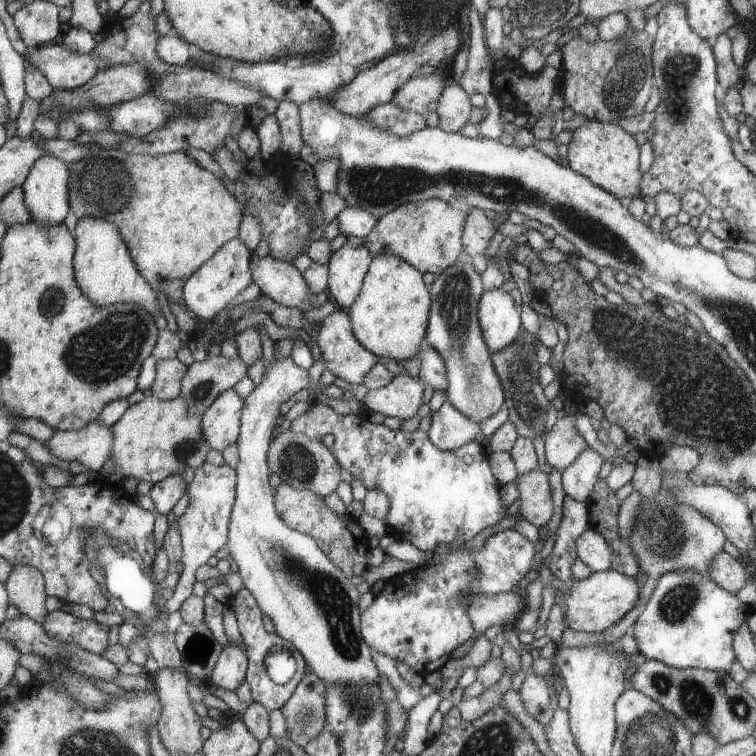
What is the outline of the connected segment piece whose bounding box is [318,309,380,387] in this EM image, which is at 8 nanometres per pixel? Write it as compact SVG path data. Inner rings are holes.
M337 309L333 314L324 317L320 326L318 344L326 372L346 380L354 387L363 384L370 369L380 361L379 356L368 350L366 346L362 346L362 342L353 334L352 323L346 310Z

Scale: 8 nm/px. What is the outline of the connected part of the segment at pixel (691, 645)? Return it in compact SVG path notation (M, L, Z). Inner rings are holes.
M695 571L669 572L663 574L657 582L652 597L633 624L631 634L636 639L638 652L647 659L660 661L677 669L708 669L726 673L736 660L733 649L734 636L742 624L746 624L749 608L734 593L719 587L712 580L712 576L699 575Z

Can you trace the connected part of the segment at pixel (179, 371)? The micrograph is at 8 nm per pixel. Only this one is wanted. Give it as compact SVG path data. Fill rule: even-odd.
M160 359L156 363L156 378L150 392L163 401L175 399L181 393L181 382L189 367L179 359Z

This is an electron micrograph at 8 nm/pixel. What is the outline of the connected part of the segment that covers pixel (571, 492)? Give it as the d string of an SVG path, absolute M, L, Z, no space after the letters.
M590 447L584 449L574 462L563 470L562 486L566 496L588 503L604 462L604 457Z

